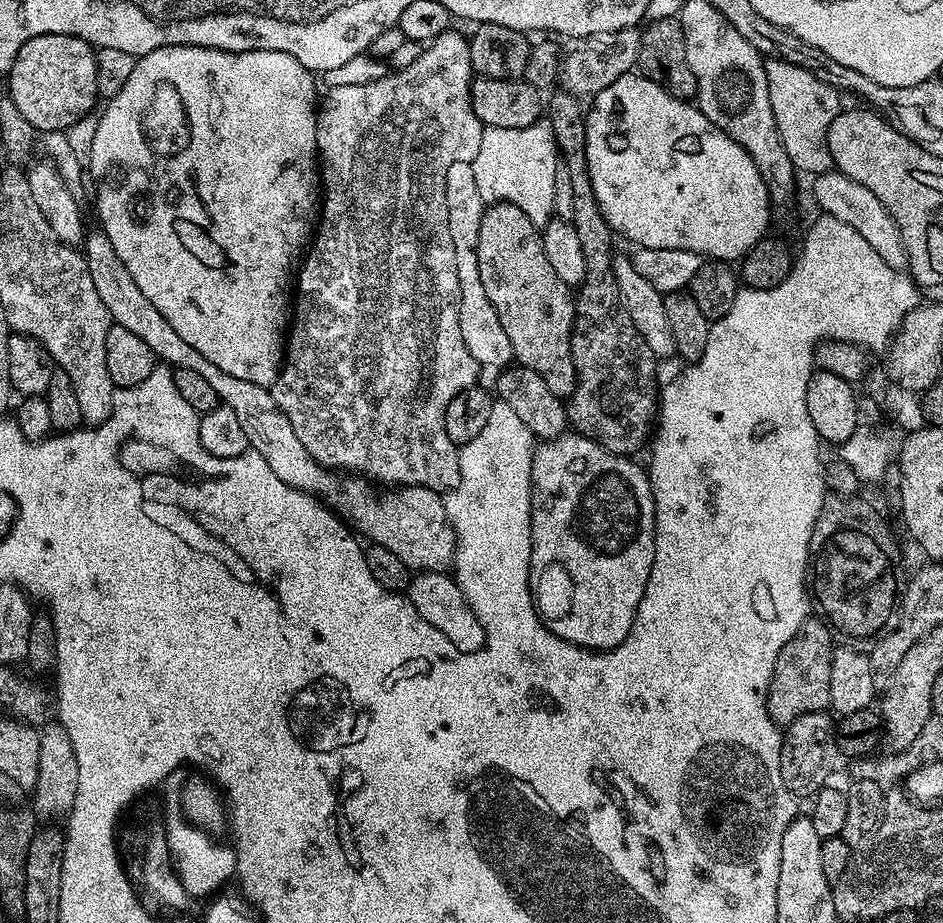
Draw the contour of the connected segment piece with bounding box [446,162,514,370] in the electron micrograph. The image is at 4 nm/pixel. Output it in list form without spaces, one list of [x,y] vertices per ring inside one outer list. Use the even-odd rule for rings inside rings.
[[[454,162],[454,166],[446,170],[446,218],[450,226],[450,242],[454,242],[454,266],[458,266],[458,326],[462,326],[462,342],[466,342],[466,350],[474,354],[476,361],[485,369],[500,370],[511,365],[514,357],[510,338],[506,338],[506,330],[502,330],[502,322],[498,322],[498,314],[490,298],[486,298],[486,290],[478,274],[476,247],[485,207],[486,197],[478,194],[478,182],[474,182],[472,165]]]

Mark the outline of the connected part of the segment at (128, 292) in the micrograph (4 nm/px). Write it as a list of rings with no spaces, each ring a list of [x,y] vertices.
[[[89,235],[82,245],[82,253],[89,266],[95,289],[109,312],[111,323],[126,326],[126,330],[142,338],[142,342],[146,342],[146,346],[150,346],[150,350],[156,355],[157,361],[172,368],[185,368],[202,374],[202,378],[206,378],[206,382],[210,382],[210,386],[218,390],[220,403],[230,406],[230,410],[238,414],[238,422],[242,422],[242,430],[246,430],[251,451],[262,454],[270,470],[274,470],[274,474],[278,474],[282,482],[319,498],[345,521],[352,520],[351,527],[361,537],[369,536],[367,539],[371,543],[386,546],[386,550],[398,554],[398,558],[402,558],[402,562],[406,562],[406,566],[413,573],[442,572],[453,567],[456,558],[456,535],[448,520],[444,496],[441,493],[435,492],[433,488],[409,484],[399,490],[385,491],[388,492],[385,496],[379,496],[372,492],[373,485],[367,479],[323,468],[317,460],[310,458],[306,446],[302,446],[298,434],[294,434],[290,418],[282,414],[269,389],[254,386],[254,382],[242,382],[242,378],[234,378],[233,375],[226,374],[226,370],[214,366],[214,362],[198,354],[198,350],[194,350],[190,342],[185,342],[178,335],[178,330],[174,330],[174,326],[170,326],[170,322],[166,322],[166,318],[158,314],[158,306],[154,306],[154,302],[150,302],[150,298],[146,298],[142,290],[138,290],[134,278],[130,278],[130,270],[122,266],[122,258],[118,258],[107,236]]]

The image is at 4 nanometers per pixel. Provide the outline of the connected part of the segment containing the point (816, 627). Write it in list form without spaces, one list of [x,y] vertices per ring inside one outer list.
[[[809,618],[800,632],[778,654],[778,662],[774,662],[774,674],[768,687],[768,713],[777,724],[787,726],[802,714],[823,712],[831,705],[833,647],[832,629],[823,619]]]

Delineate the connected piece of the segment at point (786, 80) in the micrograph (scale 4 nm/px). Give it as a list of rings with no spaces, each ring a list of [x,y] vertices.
[[[767,57],[764,61],[771,108],[774,110],[776,129],[782,138],[783,148],[799,173],[817,176],[833,169],[829,152],[830,124],[842,110],[841,95],[835,88],[822,83],[813,72],[794,66],[782,59]]]

